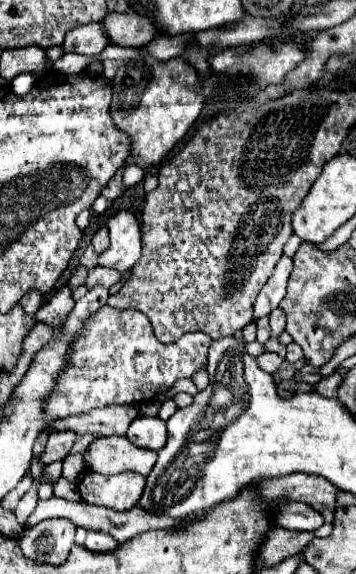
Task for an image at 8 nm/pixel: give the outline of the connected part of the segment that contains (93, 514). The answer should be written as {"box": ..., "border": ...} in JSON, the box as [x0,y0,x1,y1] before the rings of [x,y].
{"box":[24,497,198,545],"border":[[[50,497],[46,501],[38,501],[32,515],[28,517],[26,525],[24,527],[32,527],[40,521],[46,521],[46,519],[56,519],[56,517],[64,517],[64,519],[70,519],[76,527],[84,527],[88,531],[102,531],[102,533],[108,533],[112,535],[120,545],[130,541],[134,535],[138,533],[144,533],[148,529],[162,529],[162,531],[176,531],[180,529],[182,525],[198,519],[198,515],[186,515],[186,517],[160,517],[160,515],[152,515],[148,513],[144,507],[134,507],[132,511],[114,511],[114,509],[108,509],[108,507],[98,507],[98,505],[90,505],[90,503],[72,503],[72,501],[66,501],[66,499],[60,499],[60,497]]]}

